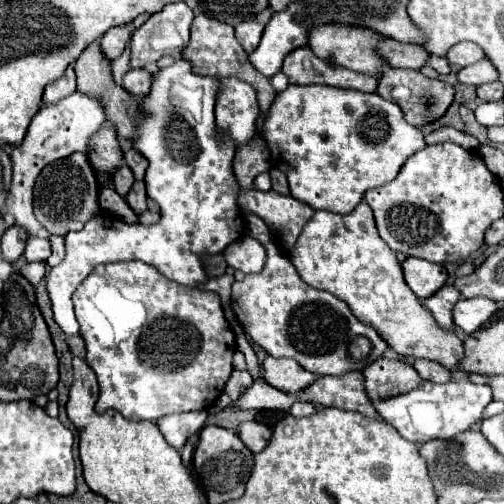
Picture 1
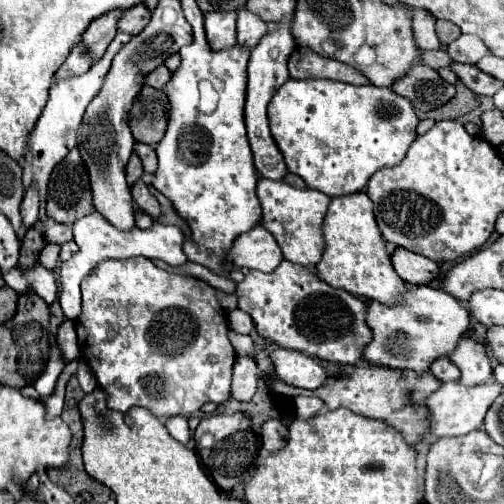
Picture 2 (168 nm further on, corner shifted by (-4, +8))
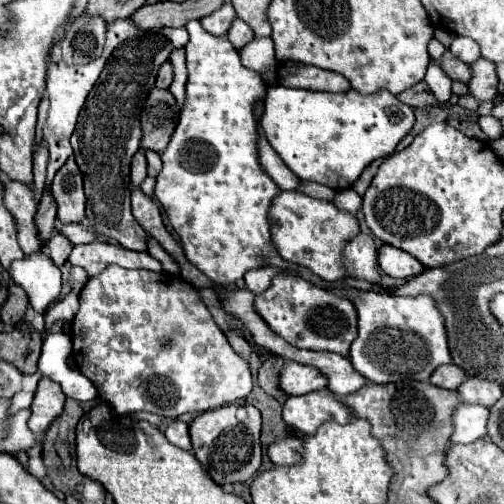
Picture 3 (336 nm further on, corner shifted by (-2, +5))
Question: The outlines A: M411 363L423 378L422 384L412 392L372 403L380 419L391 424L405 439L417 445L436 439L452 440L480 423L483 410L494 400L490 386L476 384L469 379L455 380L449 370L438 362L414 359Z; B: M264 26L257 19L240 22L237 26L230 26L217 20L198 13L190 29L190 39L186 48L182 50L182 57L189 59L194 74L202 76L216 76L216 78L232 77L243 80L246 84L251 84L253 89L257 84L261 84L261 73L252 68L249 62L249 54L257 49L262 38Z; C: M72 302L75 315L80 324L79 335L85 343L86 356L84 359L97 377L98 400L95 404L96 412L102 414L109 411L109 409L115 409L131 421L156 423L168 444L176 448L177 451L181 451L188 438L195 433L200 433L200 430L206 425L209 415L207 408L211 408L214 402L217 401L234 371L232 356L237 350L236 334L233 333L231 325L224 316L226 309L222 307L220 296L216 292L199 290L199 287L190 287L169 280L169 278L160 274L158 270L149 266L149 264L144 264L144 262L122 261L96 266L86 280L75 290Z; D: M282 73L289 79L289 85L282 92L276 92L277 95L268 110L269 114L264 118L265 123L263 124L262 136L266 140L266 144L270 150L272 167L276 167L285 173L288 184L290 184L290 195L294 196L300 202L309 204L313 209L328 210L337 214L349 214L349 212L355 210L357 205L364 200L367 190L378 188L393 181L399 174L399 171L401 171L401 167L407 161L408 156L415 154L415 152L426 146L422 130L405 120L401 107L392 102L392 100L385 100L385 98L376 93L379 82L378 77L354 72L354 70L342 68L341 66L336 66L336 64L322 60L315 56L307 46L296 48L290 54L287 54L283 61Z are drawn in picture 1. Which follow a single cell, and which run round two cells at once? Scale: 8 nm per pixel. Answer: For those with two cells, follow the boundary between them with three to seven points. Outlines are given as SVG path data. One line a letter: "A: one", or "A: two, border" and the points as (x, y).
A: two, border (453, 378), (444, 383), (430, 380), (423, 381)
B: two, border (234, 27), (235, 39), (248, 54)
C: two, border (206, 410), (197, 409), (172, 413), (161, 417), (155, 422)
D: two, border (289, 84), (316, 83), (375, 93)

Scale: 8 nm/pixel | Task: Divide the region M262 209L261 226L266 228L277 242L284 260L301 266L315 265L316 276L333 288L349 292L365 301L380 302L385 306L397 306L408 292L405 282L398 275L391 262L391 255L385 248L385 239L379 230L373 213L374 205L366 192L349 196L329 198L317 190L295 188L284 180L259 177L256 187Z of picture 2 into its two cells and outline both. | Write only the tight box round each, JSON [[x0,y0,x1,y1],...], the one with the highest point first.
[[256,177,332,267],[315,192,408,306]]

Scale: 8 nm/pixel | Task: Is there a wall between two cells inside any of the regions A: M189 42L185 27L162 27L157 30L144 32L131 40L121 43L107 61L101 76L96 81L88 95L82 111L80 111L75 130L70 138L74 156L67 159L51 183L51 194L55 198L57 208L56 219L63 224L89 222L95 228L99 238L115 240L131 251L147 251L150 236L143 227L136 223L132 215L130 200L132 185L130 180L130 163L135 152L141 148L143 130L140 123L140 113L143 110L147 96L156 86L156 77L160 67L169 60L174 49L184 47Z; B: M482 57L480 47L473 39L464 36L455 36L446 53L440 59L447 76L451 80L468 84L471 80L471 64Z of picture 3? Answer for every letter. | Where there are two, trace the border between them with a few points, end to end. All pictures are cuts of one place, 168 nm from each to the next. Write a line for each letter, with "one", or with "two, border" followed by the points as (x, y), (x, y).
A: two, border (74, 156), (74, 161), (80, 170), (83, 182), (85, 220)
B: two, border (447, 48), (456, 58), (469, 66)

